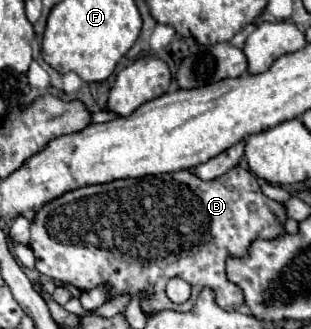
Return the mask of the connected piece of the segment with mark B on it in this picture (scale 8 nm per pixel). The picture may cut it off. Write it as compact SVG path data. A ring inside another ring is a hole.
M234 167L212 181L202 181L192 171L176 171L164 175L146 175L140 179L118 179L66 191L36 211L32 219L30 247L40 273L52 277L56 283L70 283L80 291L94 289L100 283L110 283L112 297L124 291L128 291L132 297L140 291L150 293L148 299L140 301L146 311L190 311L198 291L208 285L216 293L216 303L224 311L234 311L244 305L244 299L242 289L226 279L224 263L228 253L244 257L254 239L280 237L284 233L284 221L286 211L282 203L268 199L260 191L256 177L242 167ZM172 277L180 277L192 287L190 299L182 305L172 303L164 293L164 287Z

